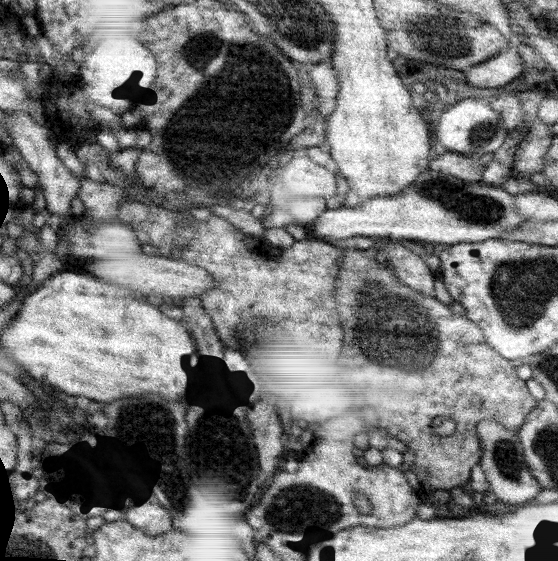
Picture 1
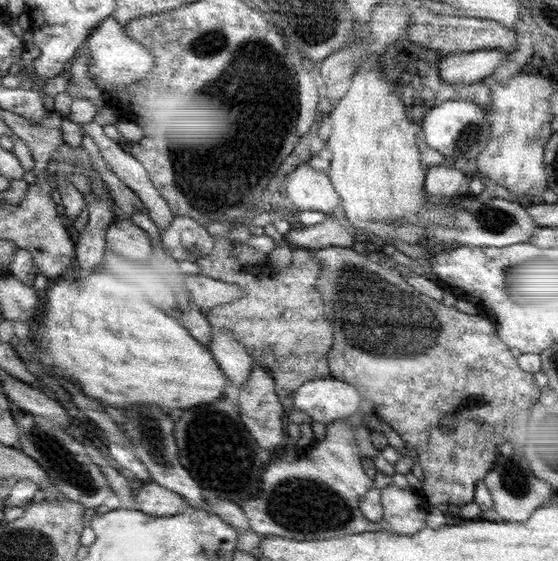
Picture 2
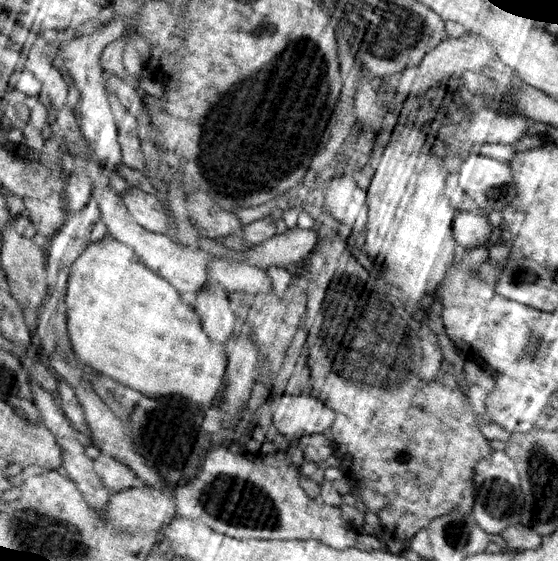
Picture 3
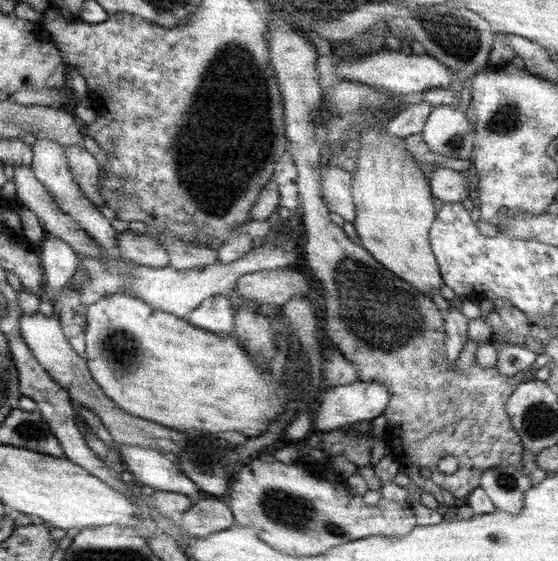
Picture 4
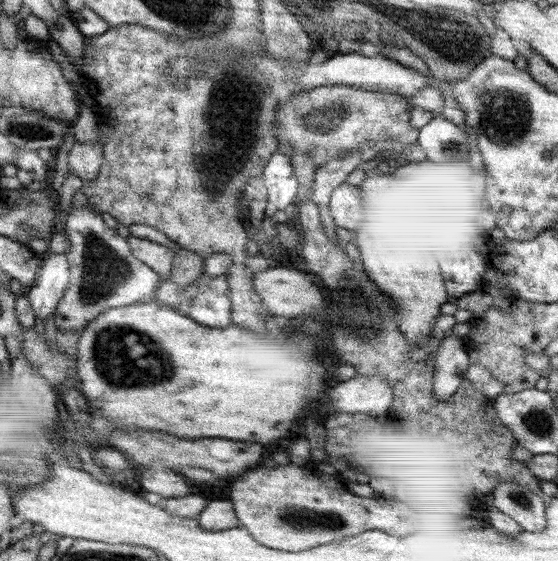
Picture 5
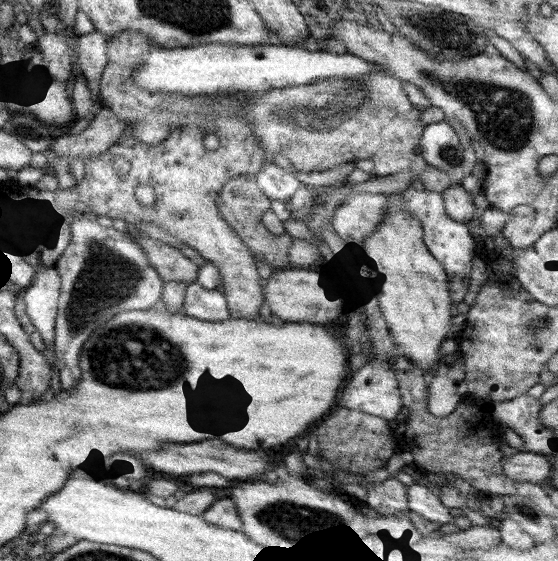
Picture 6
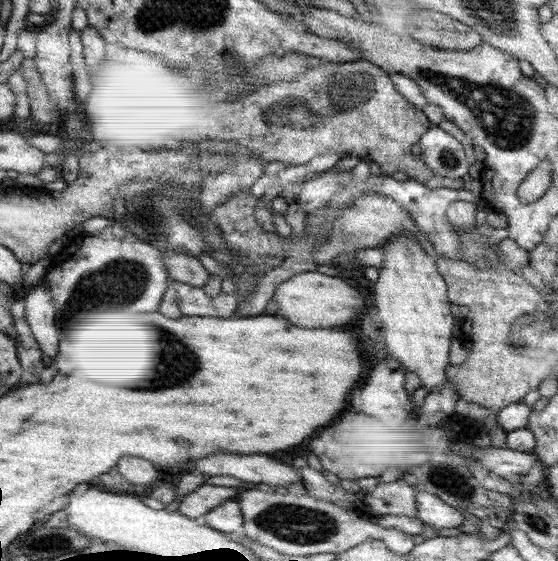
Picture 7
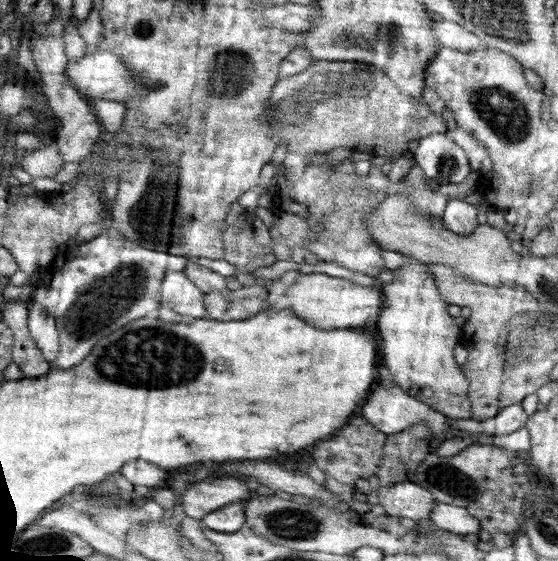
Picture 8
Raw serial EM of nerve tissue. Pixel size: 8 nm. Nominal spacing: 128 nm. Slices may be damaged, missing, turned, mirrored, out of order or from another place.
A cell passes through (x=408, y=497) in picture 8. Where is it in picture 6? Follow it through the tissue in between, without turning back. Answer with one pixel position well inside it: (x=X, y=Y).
(x=390, y=497)

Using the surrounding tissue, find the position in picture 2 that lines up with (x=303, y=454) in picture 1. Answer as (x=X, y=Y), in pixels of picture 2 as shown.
(x=307, y=451)

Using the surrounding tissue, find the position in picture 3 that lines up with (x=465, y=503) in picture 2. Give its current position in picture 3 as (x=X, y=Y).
(x=401, y=535)

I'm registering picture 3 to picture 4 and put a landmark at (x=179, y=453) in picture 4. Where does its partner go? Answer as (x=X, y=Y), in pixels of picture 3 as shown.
(x=143, y=427)

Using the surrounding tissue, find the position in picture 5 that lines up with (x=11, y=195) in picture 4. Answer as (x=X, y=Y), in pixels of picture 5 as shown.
(x=21, y=198)

